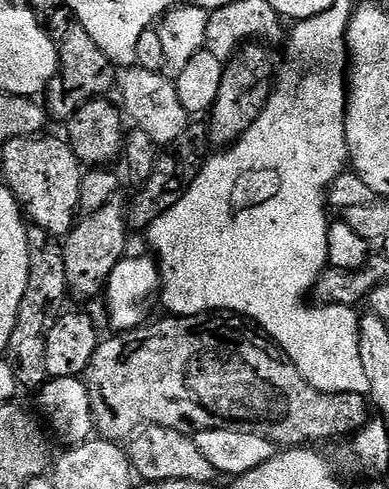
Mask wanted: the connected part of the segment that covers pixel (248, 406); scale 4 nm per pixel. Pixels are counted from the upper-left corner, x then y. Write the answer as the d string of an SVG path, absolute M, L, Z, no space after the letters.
M211 311L201 313L199 317L176 317L173 315L163 316L163 321L155 325L143 324L130 332L119 332L112 337L99 340L96 351L92 355L92 363L88 363L84 374L84 382L90 392L94 423L97 432L105 440L125 442L134 436L139 429L151 425L161 425L166 429L181 429L183 431L199 431L204 429L220 428L222 426L237 427L241 430L255 433L272 442L278 447L306 447L310 441L334 441L337 437L349 438L358 432L372 417L372 405L361 393L321 393L312 383L300 375L300 371L288 359L286 352L278 346L272 338L266 336L253 321L225 311Z

